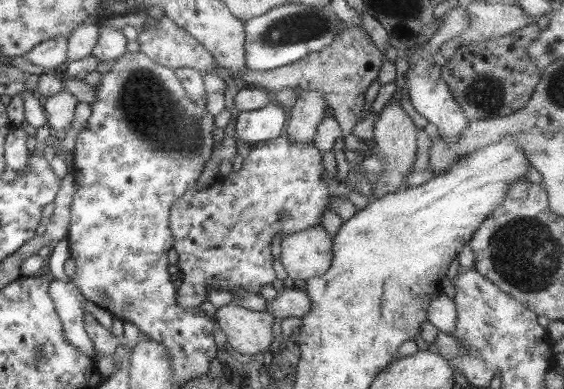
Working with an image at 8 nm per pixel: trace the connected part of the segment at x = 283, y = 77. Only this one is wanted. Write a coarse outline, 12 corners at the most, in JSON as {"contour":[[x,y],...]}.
{"contour":[[362,26],[317,53],[237,77],[323,92],[342,136],[360,120],[383,53]]}

